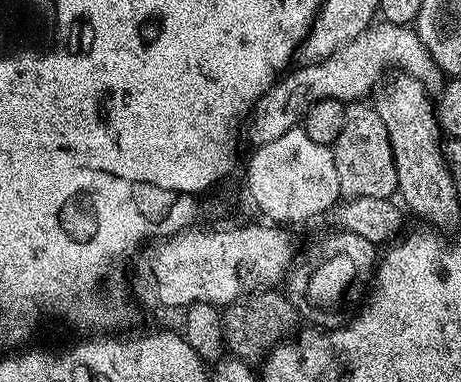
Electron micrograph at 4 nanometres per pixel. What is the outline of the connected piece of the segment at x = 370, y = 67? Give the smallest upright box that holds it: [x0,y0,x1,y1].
[248,20,443,148]

